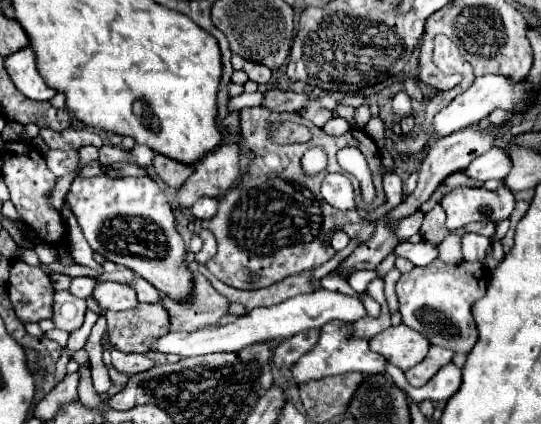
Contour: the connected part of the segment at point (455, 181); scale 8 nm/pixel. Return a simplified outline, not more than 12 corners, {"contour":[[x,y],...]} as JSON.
{"contour":[[452,174],[420,210],[432,210],[450,190],[482,186],[464,174]]}

